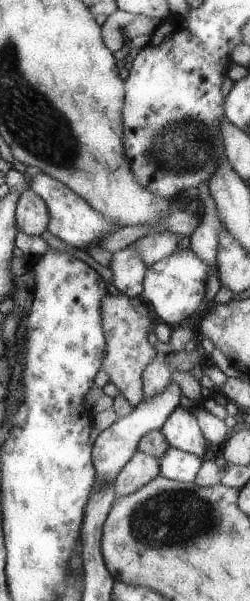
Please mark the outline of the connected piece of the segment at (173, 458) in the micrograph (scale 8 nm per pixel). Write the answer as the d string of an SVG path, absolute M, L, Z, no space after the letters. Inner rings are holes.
M168 446L166 454L159 460L163 476L179 482L193 482L201 464L202 460L196 454L172 446Z

